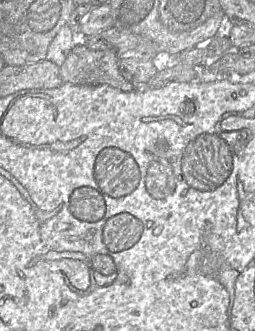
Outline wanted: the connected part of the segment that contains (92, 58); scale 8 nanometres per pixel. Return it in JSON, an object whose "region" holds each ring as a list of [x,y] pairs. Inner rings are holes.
{"region":[[[78,40],[60,67],[63,82],[74,85],[109,85],[121,91],[137,89],[120,72],[119,59],[110,51],[91,50]]]}

